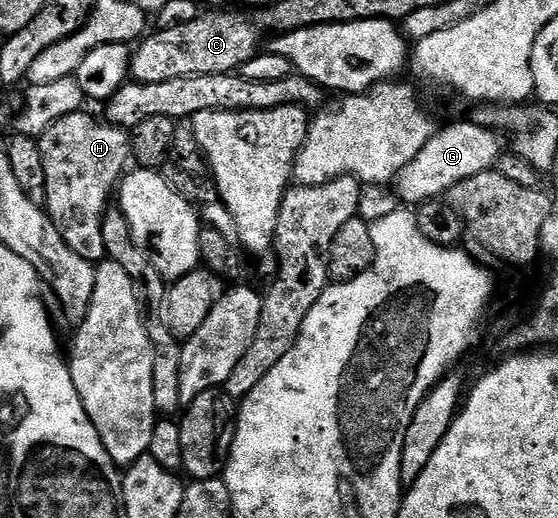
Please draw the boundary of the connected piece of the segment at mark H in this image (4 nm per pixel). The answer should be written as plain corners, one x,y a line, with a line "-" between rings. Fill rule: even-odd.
77,113
67,115
54,121
46,129
46,133
39,136
38,142
42,149
42,169
46,169
46,197
43,206
52,219
52,224
62,233
62,241
78,253
78,257
87,263
96,265
105,258
104,242
102,241
102,221
104,215
110,210
114,192
125,174
132,154
132,141
127,130
116,127
107,121
99,121
92,115

